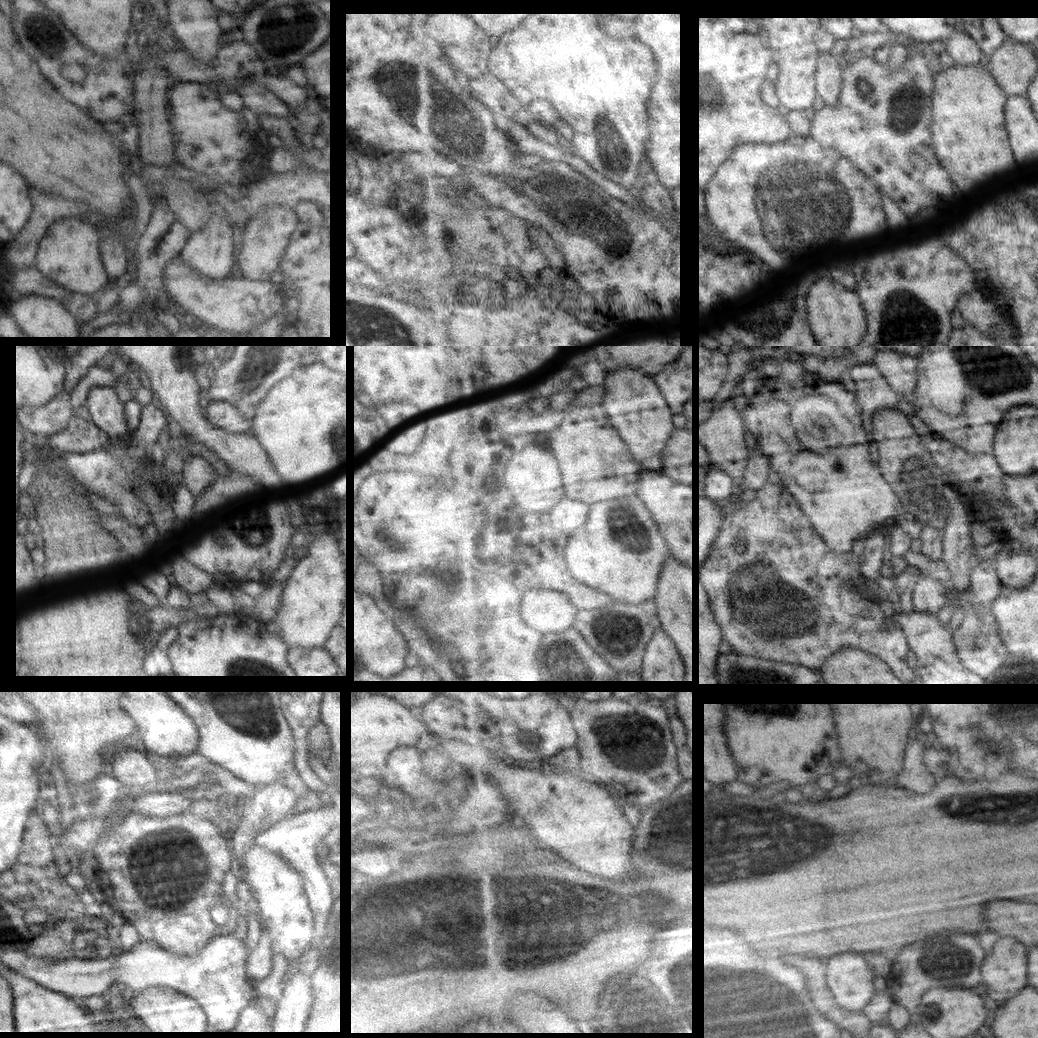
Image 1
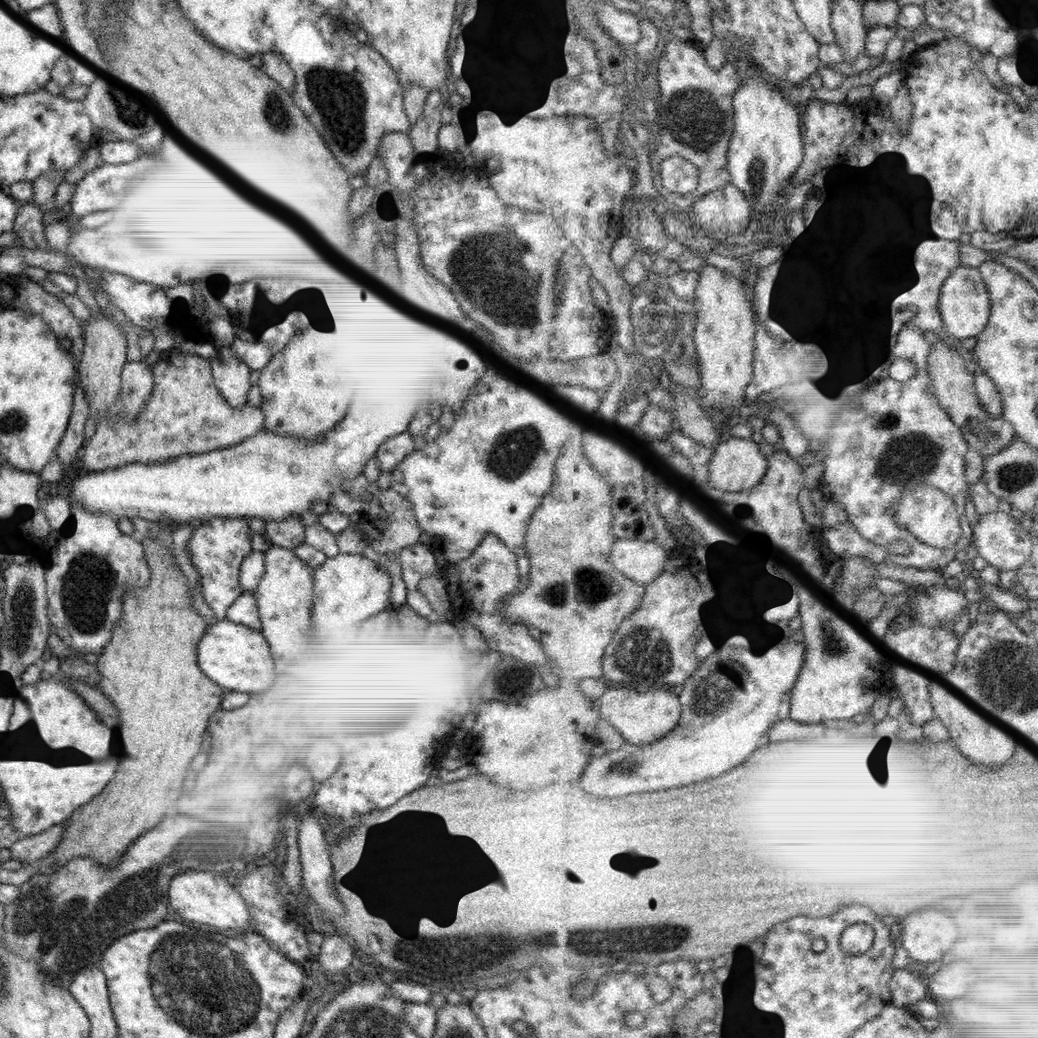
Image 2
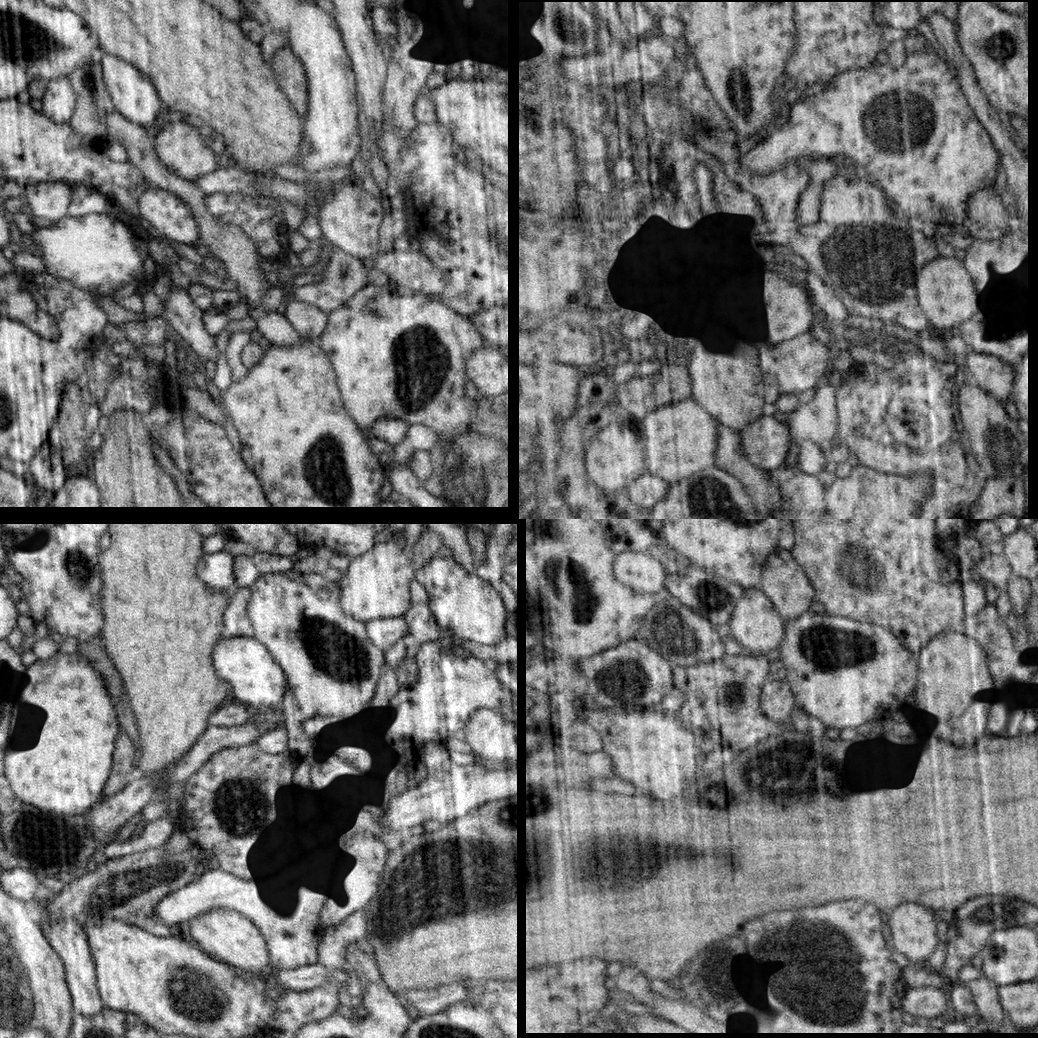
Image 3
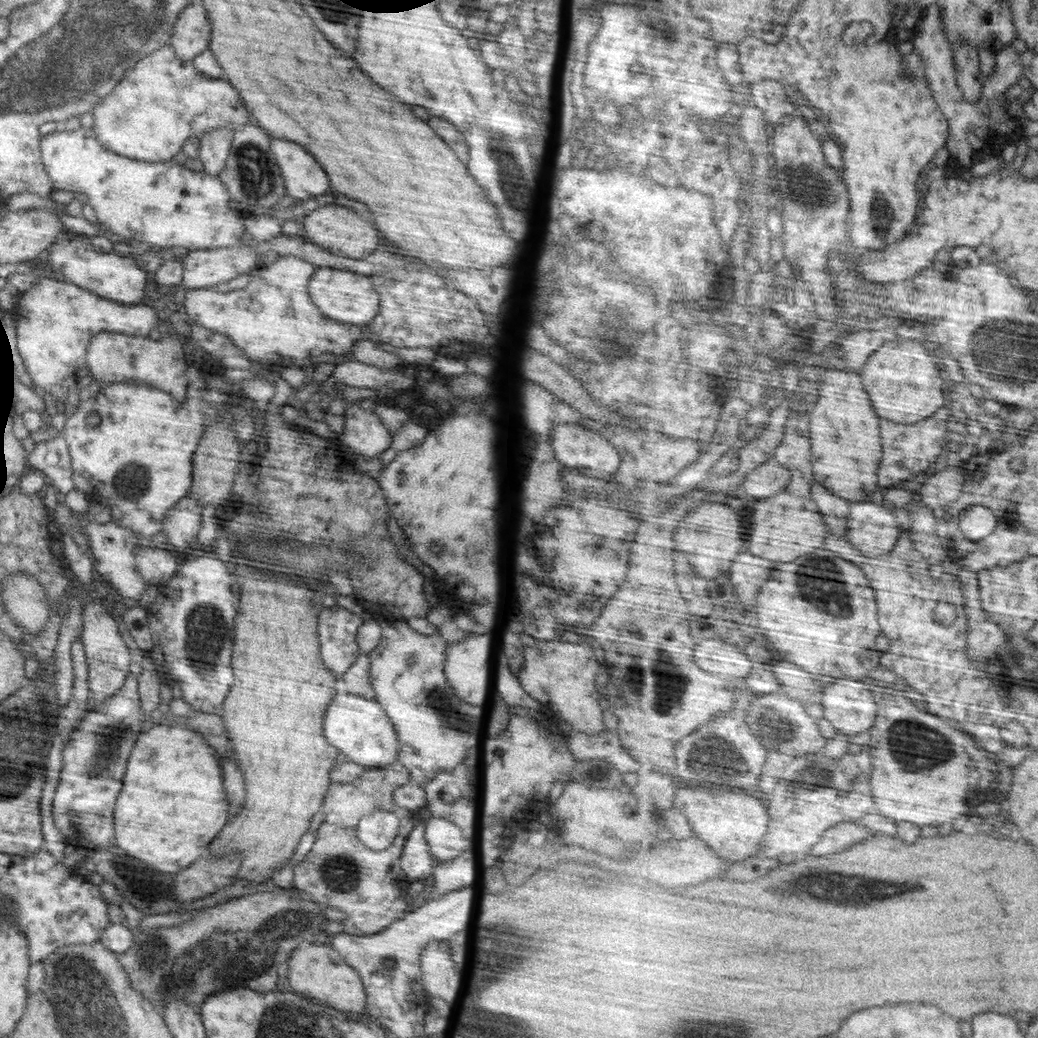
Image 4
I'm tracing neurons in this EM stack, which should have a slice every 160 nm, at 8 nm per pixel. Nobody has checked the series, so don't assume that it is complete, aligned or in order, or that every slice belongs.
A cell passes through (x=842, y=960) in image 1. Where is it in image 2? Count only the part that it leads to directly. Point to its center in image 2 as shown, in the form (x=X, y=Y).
(x=929, y=936)

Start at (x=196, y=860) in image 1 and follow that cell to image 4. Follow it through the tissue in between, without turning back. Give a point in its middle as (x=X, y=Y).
(x=369, y=887)

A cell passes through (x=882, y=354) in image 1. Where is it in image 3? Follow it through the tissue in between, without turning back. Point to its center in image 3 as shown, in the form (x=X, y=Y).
(x=994, y=375)

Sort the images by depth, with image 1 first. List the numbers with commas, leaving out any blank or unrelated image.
1, 3, 4, 2

